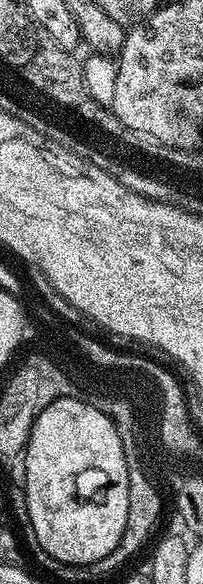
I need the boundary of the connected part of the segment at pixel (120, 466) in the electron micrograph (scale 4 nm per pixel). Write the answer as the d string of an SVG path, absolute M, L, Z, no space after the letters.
M62 399L46 406L32 424L22 491L36 544L50 559L57 560L57 565L87 566L106 558L126 530L129 507L126 457L114 422L85 401Z

